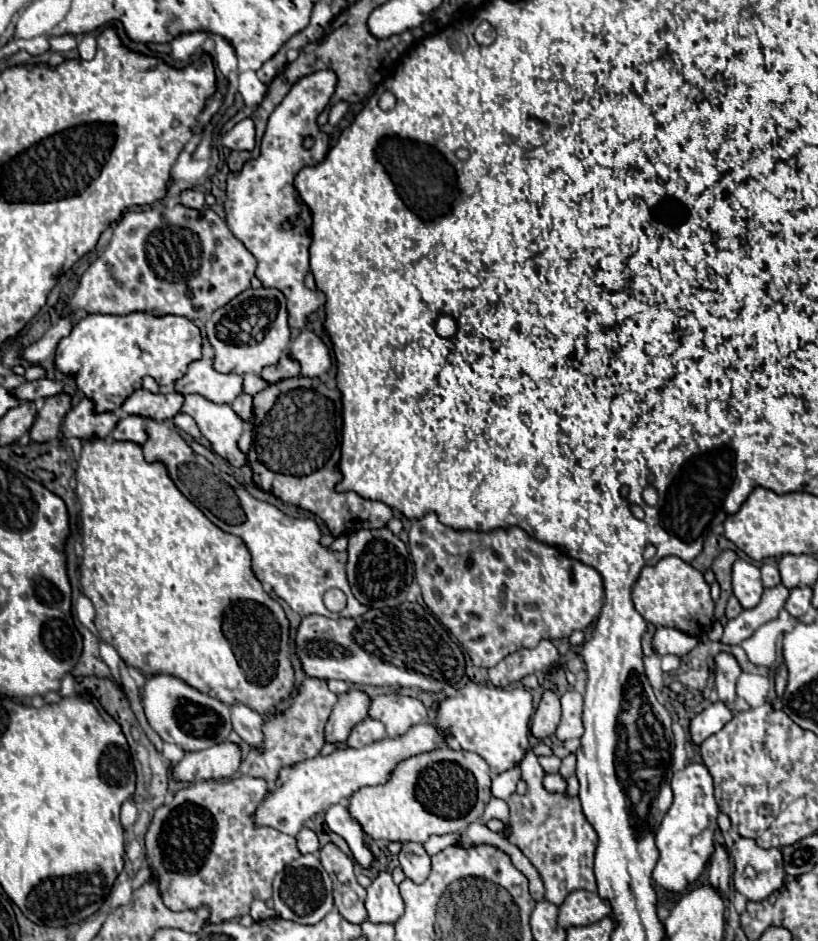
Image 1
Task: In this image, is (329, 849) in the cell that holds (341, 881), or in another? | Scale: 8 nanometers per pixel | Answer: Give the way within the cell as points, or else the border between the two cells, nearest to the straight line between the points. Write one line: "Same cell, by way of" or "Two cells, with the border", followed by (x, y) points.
Same cell, by way of (343, 875)

